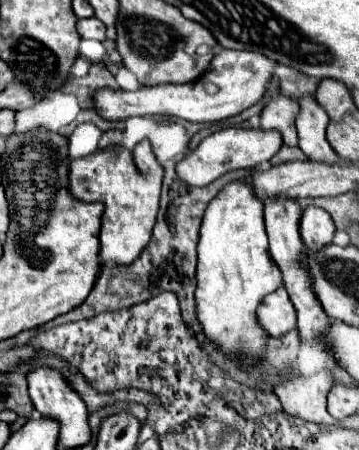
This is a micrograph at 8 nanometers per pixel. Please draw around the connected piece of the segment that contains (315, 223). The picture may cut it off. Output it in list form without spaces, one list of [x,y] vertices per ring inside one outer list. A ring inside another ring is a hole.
[[[311,205],[301,215],[299,233],[301,233],[305,247],[319,251],[319,247],[325,247],[327,243],[331,243],[333,233],[335,233],[335,225],[333,225],[331,215],[327,215],[327,211]]]

